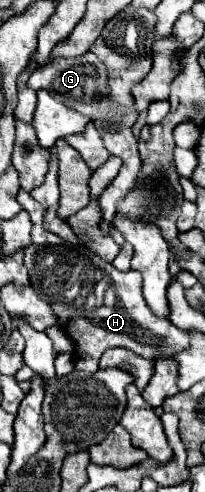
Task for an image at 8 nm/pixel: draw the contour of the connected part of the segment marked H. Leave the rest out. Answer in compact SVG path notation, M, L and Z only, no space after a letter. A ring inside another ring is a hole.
M21 189L17 201L33 223L33 245L25 249L25 267L31 277L31 287L53 307L59 325L75 339L75 369L95 373L101 353L109 347L125 347L145 359L153 359L175 357L177 351L189 345L187 331L181 331L167 319L151 319L151 309L141 297L141 275L137 271L121 273L91 249L73 247L45 231L41 225L43 207L27 191Z

